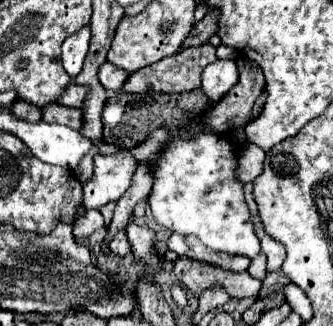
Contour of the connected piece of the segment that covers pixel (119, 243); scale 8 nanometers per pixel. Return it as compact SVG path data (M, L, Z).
M121 230L121 232L111 240L109 248L111 248L111 252L117 254L117 256L127 256L127 254L131 252L131 246L129 246L129 240L127 234L125 234L125 230Z

